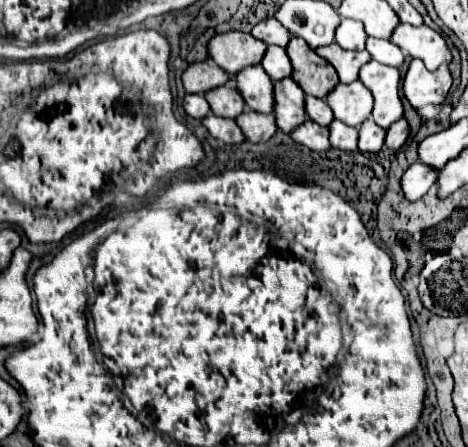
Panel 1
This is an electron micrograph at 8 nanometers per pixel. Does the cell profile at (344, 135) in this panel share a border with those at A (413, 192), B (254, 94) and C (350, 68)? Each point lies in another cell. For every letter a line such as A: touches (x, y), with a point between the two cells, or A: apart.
A: apart
B: apart
C: apart

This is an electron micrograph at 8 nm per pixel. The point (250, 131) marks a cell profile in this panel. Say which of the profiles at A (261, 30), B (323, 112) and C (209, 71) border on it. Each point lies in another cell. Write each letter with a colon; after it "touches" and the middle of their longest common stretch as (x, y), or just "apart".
A: apart
B: apart
C: apart

